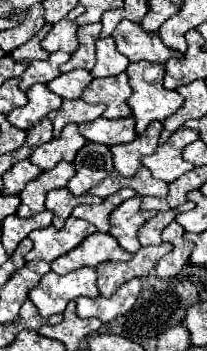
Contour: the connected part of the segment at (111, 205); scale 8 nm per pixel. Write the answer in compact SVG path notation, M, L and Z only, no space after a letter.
M121 188L117 190L117 194L111 194L109 198L105 198L101 204L79 204L75 210L73 210L73 216L81 218L81 220L87 220L91 222L99 232L109 232L109 214L111 210L115 210L115 206L119 206L123 200L135 196L137 192L133 188Z

